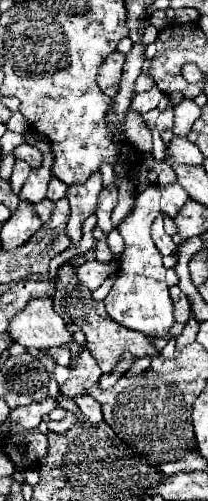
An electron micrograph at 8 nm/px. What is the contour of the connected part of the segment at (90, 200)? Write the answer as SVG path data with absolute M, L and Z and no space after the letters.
M101 172L91 174L91 178L79 186L69 186L67 200L71 204L71 218L67 224L67 236L71 238L73 244L81 240L81 224L87 216L93 214L101 188L103 188Z

